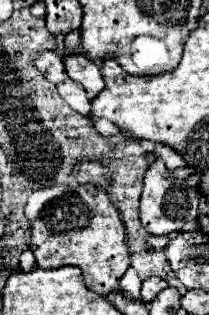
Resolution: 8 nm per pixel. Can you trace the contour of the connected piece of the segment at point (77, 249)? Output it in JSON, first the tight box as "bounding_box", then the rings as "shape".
{"bounding_box":[30,184,130,296],"shape":[[[90,184],[78,186],[42,208],[40,216],[32,222],[30,250],[34,252],[38,266],[44,270],[62,266],[82,268],[86,286],[102,296],[120,288],[120,278],[130,266],[120,212],[102,188]]]}

